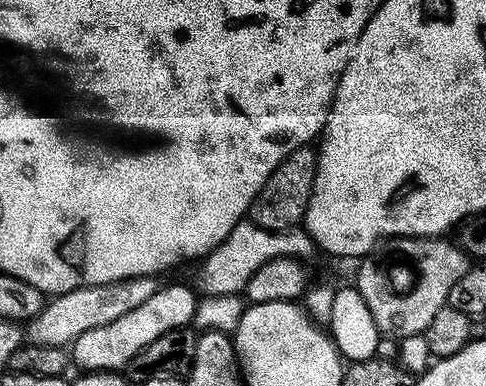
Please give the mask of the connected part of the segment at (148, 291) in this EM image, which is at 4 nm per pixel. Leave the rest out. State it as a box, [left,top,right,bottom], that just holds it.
[27,275,158,347]

